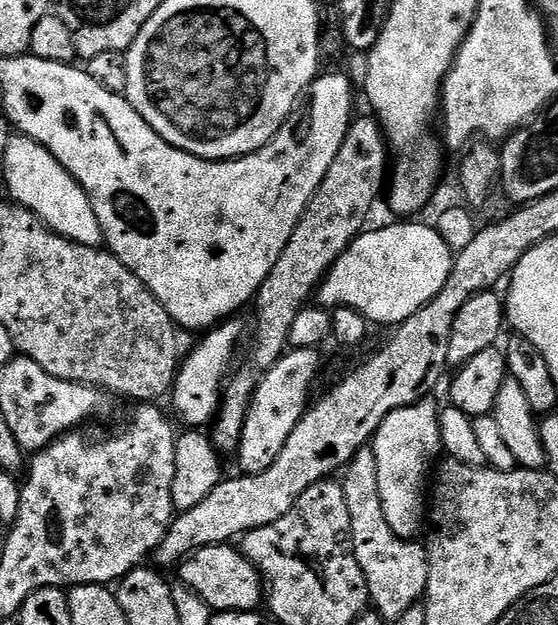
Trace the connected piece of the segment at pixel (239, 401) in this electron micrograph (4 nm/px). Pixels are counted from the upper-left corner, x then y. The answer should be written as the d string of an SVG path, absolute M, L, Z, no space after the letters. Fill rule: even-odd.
M353 117L346 132L346 140L342 140L342 148L338 148L334 164L330 164L330 172L326 172L318 192L314 192L306 212L302 212L286 248L282 248L278 264L270 268L270 276L266 276L262 288L256 294L256 331L250 334L252 351L248 354L248 363L227 379L219 413L210 426L210 437L221 455L235 455L239 451L246 412L260 382L260 375L274 368L274 364L278 364L280 357L289 349L290 324L294 324L298 312L302 312L313 301L320 283L331 271L333 264L369 225L368 213L376 197L379 194L381 197L385 189L390 174L388 138L375 117L367 117Z

